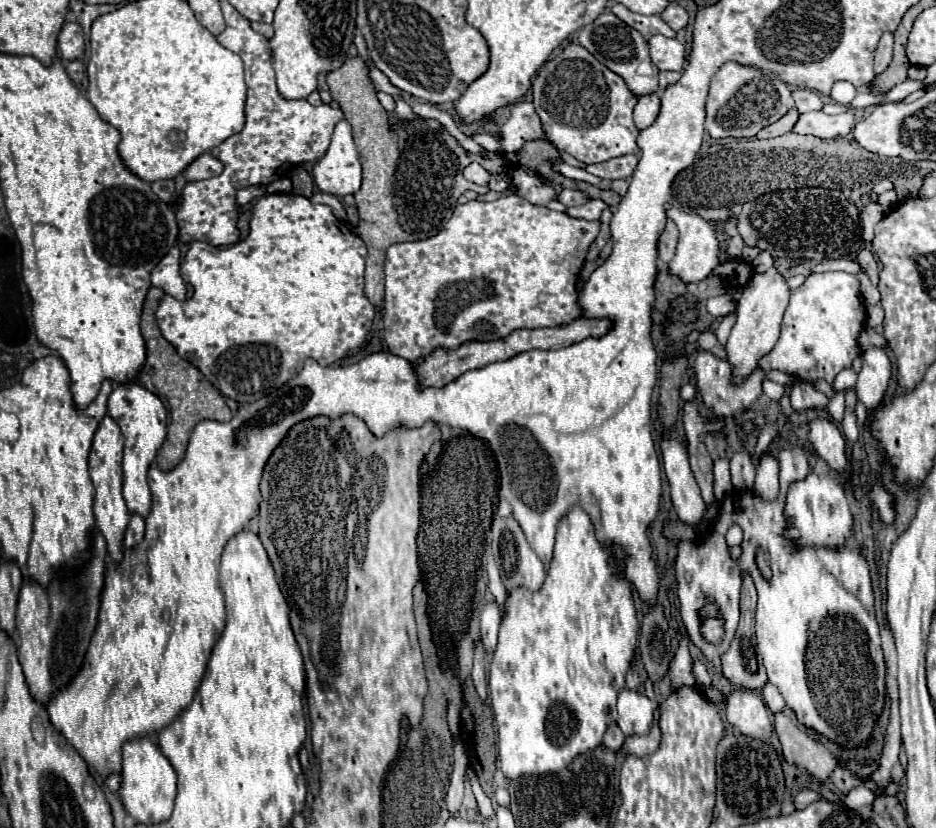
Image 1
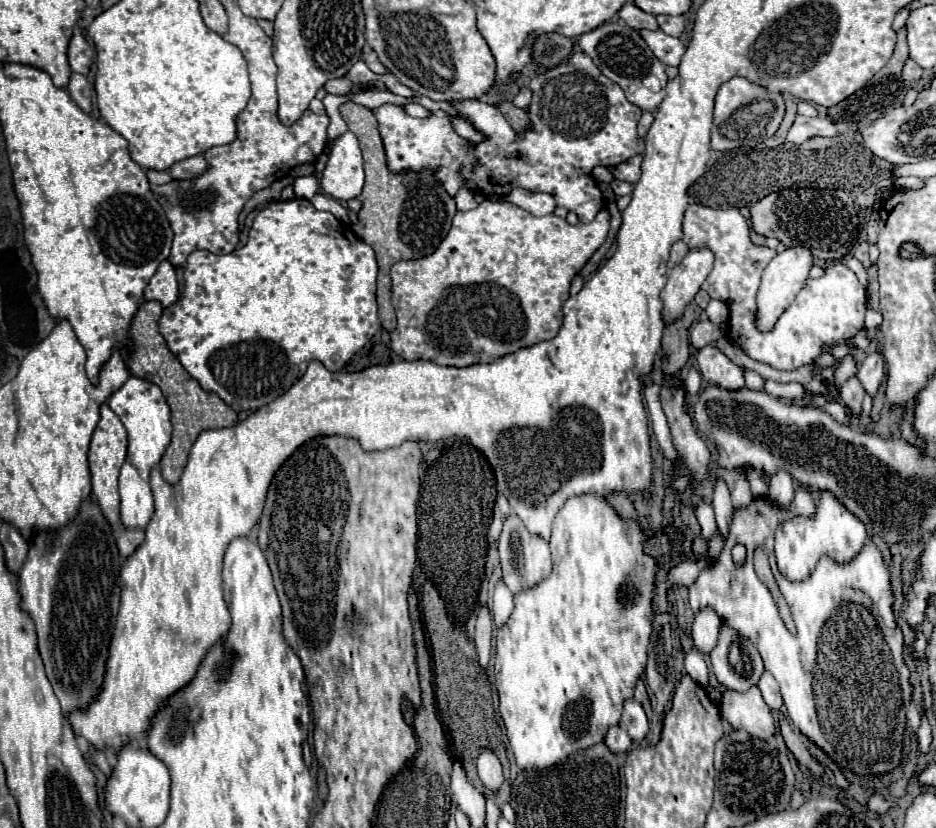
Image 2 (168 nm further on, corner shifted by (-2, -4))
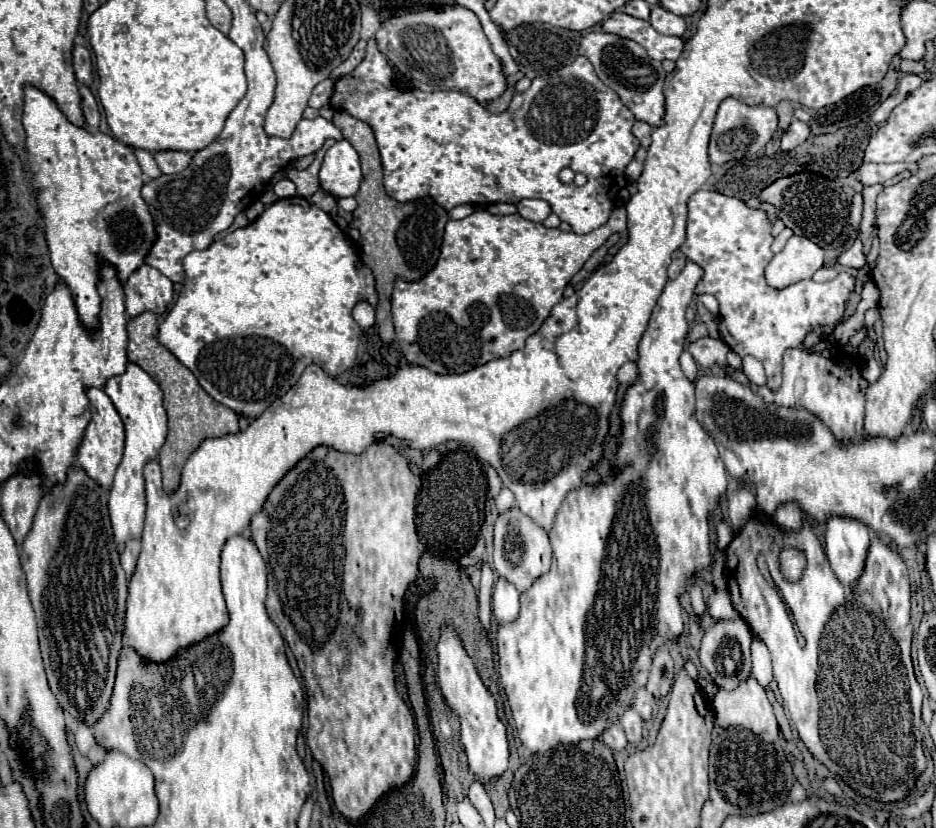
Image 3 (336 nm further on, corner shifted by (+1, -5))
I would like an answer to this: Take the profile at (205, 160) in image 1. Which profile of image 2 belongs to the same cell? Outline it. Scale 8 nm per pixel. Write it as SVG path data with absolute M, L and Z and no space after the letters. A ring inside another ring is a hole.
M198 154L198 156L192 156L192 158L172 164L168 172L176 180L186 180L186 178L196 178L200 172L204 172L204 168L208 168L208 164L206 164L204 156Z

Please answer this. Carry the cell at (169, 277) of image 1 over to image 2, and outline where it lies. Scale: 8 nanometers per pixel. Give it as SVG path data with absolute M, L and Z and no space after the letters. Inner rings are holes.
M164 260L148 286L144 288L144 300L156 300L162 304L162 308L172 306L178 300L178 280L172 264Z

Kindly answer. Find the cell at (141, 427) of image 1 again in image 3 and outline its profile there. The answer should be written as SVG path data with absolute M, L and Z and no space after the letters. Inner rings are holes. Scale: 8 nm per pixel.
M127 363L127 369L123 375L111 377L103 391L113 401L117 413L123 419L125 425L125 453L123 461L115 473L115 481L111 485L111 525L117 541L117 549L123 551L127 539L139 539L143 531L145 521L145 479L143 479L143 467L149 461L155 461L159 455L159 449L165 443L167 437L167 413L163 409L163 393L159 385L137 365Z

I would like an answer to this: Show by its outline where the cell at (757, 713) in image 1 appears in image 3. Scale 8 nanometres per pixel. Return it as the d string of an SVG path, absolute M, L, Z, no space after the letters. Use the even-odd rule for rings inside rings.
M749 677L745 683L741 683L733 691L719 689L715 699L713 699L713 709L715 709L715 723L719 727L743 727L743 729L749 729L751 733L759 735L767 743L773 743L779 737L779 725L775 721L773 707L771 707L771 703L767 699L767 693L753 677Z

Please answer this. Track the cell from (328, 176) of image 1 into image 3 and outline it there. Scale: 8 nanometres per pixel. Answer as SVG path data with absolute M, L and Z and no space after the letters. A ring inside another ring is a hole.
M341 139L325 153L319 171L319 181L321 187L335 199L353 197L359 191L361 183L359 155L353 149L353 145L349 145L349 141Z

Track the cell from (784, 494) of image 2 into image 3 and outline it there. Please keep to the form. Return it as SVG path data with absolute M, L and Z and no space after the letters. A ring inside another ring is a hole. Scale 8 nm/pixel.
M789 501L789 505L781 505L775 511L773 523L779 525L781 529L799 529L803 523L803 513L801 509L797 509L795 501Z

